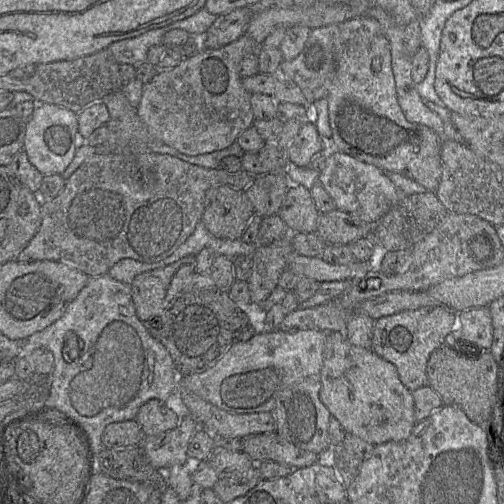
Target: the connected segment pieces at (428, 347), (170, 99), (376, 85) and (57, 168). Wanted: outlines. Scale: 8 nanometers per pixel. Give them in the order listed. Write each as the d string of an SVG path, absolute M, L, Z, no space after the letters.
M433 305L379 318L374 324L372 350L396 367L400 381L412 392L428 385L426 365L429 356L456 328L458 313L442 305Z
M243 34L219 49L200 48L173 68L160 70L144 84L136 107L151 139L188 156L222 150L235 142L255 121L251 94L241 82L240 64L258 48L251 37Z
M383 32L370 44L345 44L336 49L336 74L326 99L331 128L330 151L336 150L382 170L398 173L418 182L427 191L435 192L441 179L442 139L427 126L405 118L397 100L390 42Z
M36 103L27 121L23 149L29 162L44 176L62 174L80 145L77 114L58 105Z

